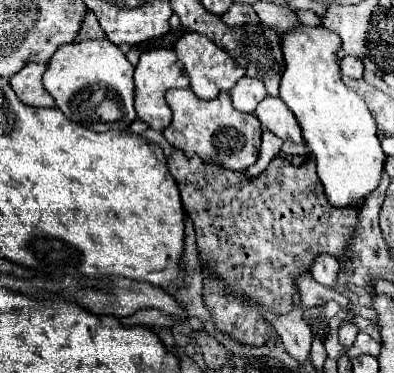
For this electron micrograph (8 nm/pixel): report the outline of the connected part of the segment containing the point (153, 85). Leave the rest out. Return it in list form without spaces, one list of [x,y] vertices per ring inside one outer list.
[[[156,48],[147,53],[141,53],[141,59],[135,67],[135,111],[137,117],[147,123],[151,129],[163,131],[171,123],[171,109],[165,103],[165,93],[173,87],[189,87],[189,77],[183,71],[181,61],[175,51],[167,48]]]

